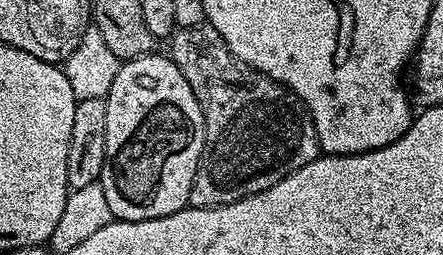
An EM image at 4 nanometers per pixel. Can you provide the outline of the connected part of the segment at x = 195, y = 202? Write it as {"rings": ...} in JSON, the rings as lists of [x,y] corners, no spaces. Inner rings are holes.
{"rings":[[[206,23],[197,27],[185,27],[184,29],[176,28],[175,32],[169,38],[171,50],[169,56],[171,62],[181,71],[181,75],[185,75],[185,83],[189,83],[189,87],[193,87],[193,95],[197,95],[197,103],[203,112],[203,154],[199,160],[197,167],[197,175],[193,179],[193,187],[191,188],[190,208],[193,209],[216,209],[222,205],[229,203],[237,203],[237,199],[245,199],[254,193],[265,191],[269,187],[276,185],[281,179],[288,177],[293,171],[297,171],[305,163],[313,163],[313,159],[321,156],[319,140],[315,134],[315,124],[311,118],[311,114],[303,106],[299,97],[292,93],[287,86],[281,82],[275,81],[272,77],[267,77],[257,70],[249,68],[245,63],[241,63],[229,51],[229,47],[225,43],[225,39],[221,35],[217,35],[217,31],[212,25]]]}

